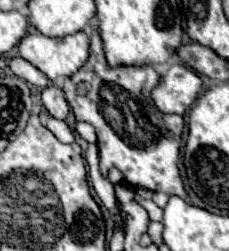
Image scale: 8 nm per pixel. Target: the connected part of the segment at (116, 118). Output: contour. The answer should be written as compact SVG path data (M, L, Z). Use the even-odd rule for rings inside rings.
M93 29L89 41L91 41L89 61L85 63L85 67L81 67L77 75L63 81L63 93L73 109L75 119L91 123L97 131L101 159L99 165L103 175L107 175L111 167L117 167L123 173L125 183L131 187L145 187L151 191L163 191L167 195L187 199L183 181L179 177L179 147L183 119L175 115L165 117L163 113L157 113L157 107L153 105L153 101L149 101L149 93L153 85L157 85L159 73L149 65L109 67L105 63L107 59L103 51L103 41L97 29ZM81 81L91 85L87 95L77 93L77 83Z

